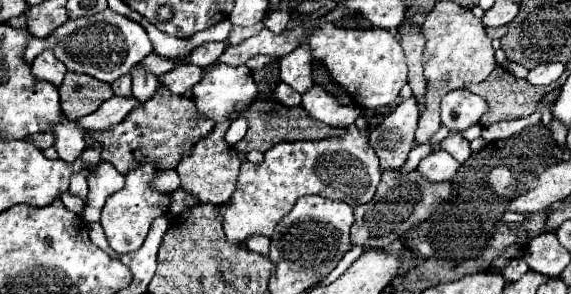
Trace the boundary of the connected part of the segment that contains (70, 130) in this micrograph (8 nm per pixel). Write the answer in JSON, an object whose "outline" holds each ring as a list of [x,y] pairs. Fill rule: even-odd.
{"outline":[[[63,117],[55,127],[53,127],[53,133],[55,133],[55,149],[59,153],[59,157],[65,161],[65,163],[73,163],[85,149],[85,141],[83,141],[83,131],[81,127]]]}

